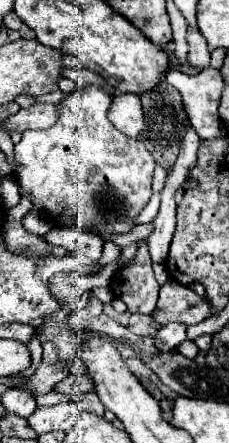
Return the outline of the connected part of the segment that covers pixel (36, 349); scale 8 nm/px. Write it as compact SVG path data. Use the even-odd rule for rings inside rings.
M35 332L31 341L27 344L27 347L31 354L31 365L26 371L16 375L21 377L30 377L34 374L34 371L39 367L42 359L42 347L40 341L37 337L37 333Z

